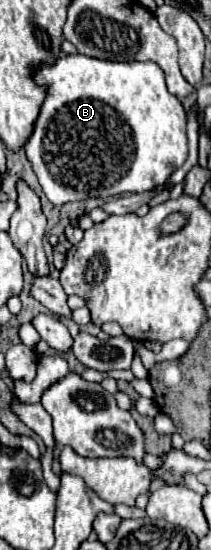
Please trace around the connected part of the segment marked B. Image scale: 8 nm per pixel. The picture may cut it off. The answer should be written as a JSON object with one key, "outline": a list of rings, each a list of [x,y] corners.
{"outline":[[[76,53],[60,57],[52,67],[40,65],[34,79],[40,85],[46,83],[50,89],[40,109],[40,117],[34,123],[34,133],[24,149],[46,197],[54,205],[88,199],[90,189],[92,197],[104,199],[120,193],[150,191],[154,185],[162,185],[162,181],[186,161],[186,111],[182,103],[168,93],[164,73],[156,63],[116,63]]]}

